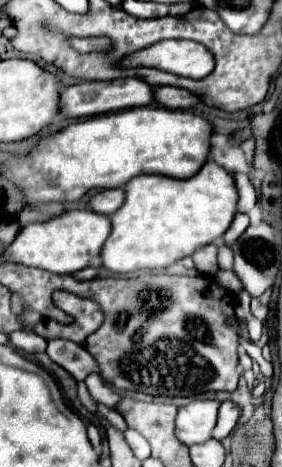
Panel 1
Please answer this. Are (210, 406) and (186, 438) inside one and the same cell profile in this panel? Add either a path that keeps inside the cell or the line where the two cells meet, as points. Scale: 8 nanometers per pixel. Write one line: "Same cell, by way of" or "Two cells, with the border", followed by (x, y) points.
Same cell, by way of (202, 428)

